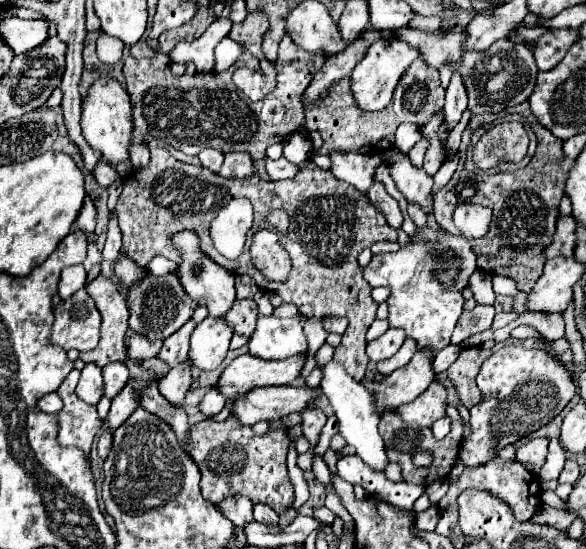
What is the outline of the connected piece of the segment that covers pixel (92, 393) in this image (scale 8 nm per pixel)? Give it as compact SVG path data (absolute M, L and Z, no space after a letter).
M86 364L76 388L76 394L88 402L88 404L98 404L100 398L104 396L104 384L102 384L102 370L96 368L96 364Z

